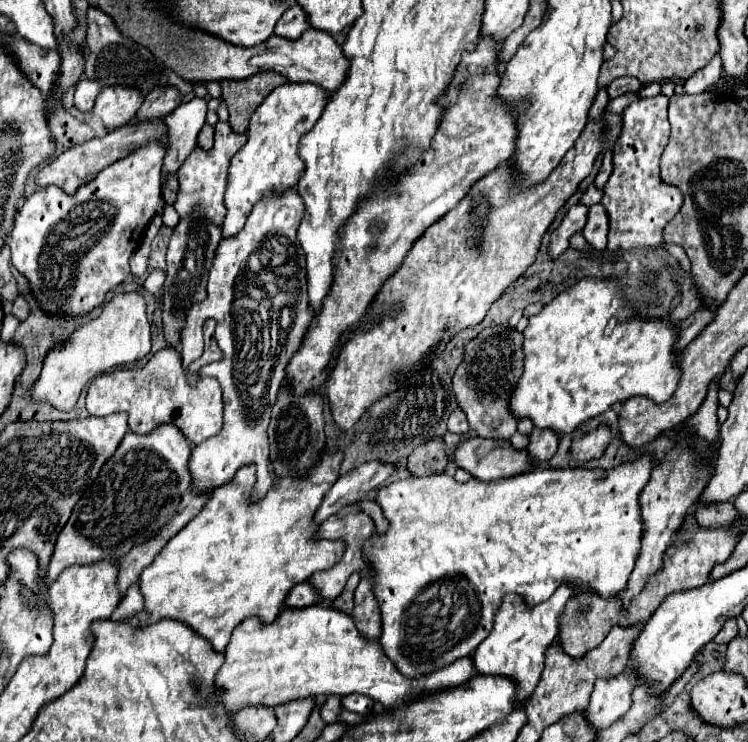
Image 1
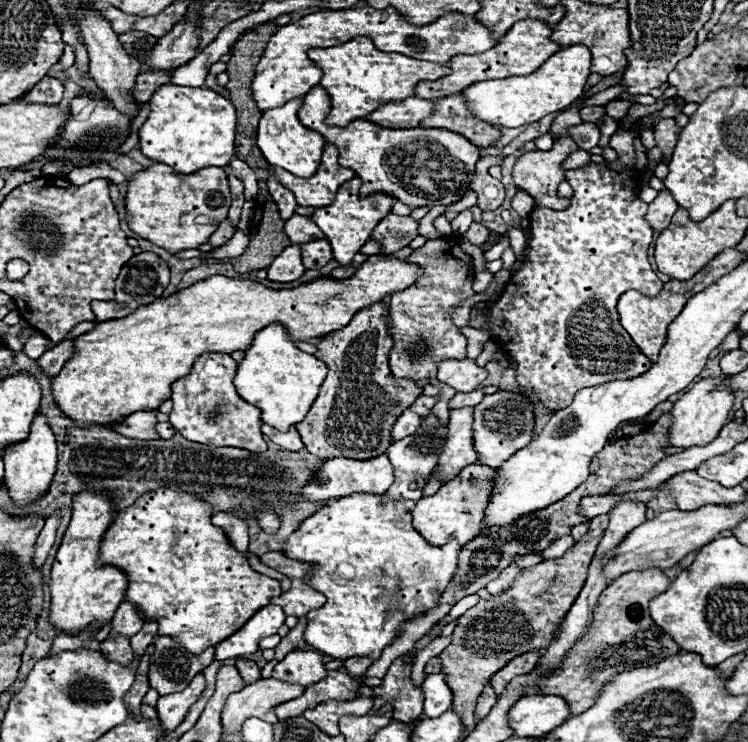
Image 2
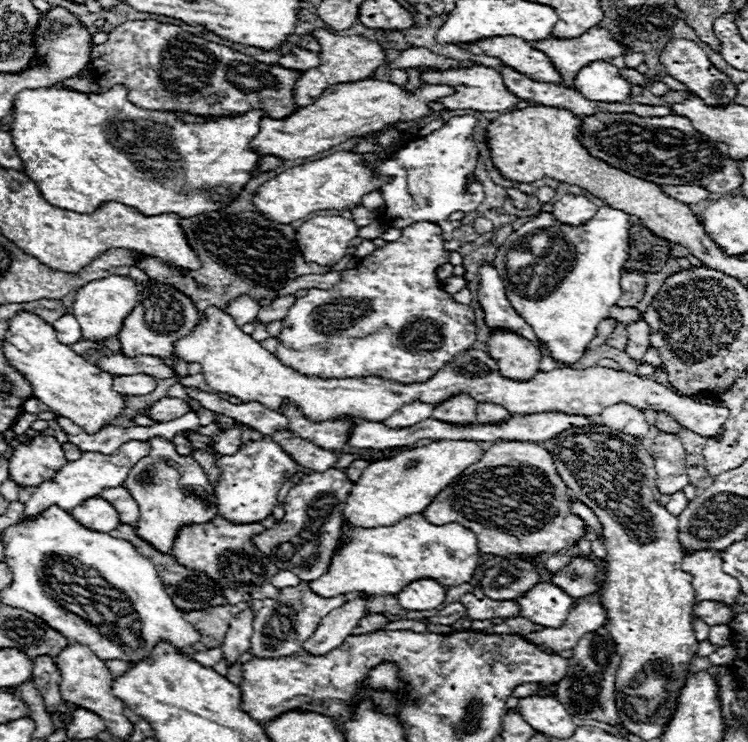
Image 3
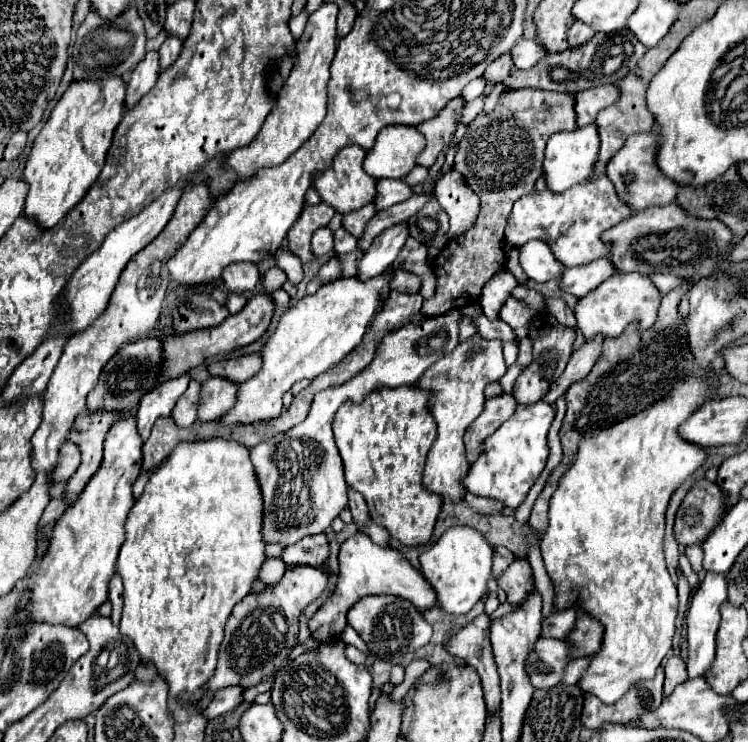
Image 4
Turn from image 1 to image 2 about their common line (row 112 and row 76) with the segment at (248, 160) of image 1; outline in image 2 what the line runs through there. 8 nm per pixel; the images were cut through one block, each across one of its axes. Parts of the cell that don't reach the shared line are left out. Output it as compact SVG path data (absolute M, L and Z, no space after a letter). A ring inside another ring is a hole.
M364 6L364 8L356 8L356 10L314 12L314 14L308 14L308 16L300 18L294 24L280 26L278 32L268 40L268 44L264 48L264 54L262 54L260 62L256 64L256 72L254 72L254 80L252 80L252 96L254 96L254 102L258 104L258 108L264 112L268 108L284 106L292 98L306 96L314 86L318 86L318 82L322 78L320 68L316 68L312 64L312 60L308 60L306 52L310 48L322 48L322 46L342 44L342 42L348 42L348 40L352 40L356 36L368 36L368 38L372 38L374 46L378 50L382 50L382 52L398 52L398 54L404 54L404 56L410 56L410 58L416 58L416 60L426 60L426 62L436 62L436 64L448 64L450 58L456 56L456 54L480 54L480 52L490 50L490 48L494 48L498 44L496 40L490 38L490 32L488 32L486 26L482 26L474 16L466 16L466 14L446 14L446 16L438 18L432 24L416 28L416 26L404 22L394 8L386 8L386 10L380 12L380 10L374 10L370 6Z

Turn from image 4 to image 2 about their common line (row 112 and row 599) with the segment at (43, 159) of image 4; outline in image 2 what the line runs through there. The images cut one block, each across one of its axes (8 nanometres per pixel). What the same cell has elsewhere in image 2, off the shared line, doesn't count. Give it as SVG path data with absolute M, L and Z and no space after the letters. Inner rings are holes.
M82 492L74 498L72 504L72 520L62 538L62 544L56 552L52 570L50 570L50 616L48 620L54 624L56 632L84 632L90 624L102 628L112 620L118 606L124 602L124 592L128 588L126 574L118 568L106 566L96 568L98 548L104 532L114 520L112 502L108 492Z

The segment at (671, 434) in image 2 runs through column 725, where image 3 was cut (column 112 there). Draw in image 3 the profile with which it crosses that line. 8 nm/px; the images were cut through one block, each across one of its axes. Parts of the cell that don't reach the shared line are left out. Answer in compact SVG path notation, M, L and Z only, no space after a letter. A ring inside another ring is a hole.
M18 314L12 318L4 340L6 360L22 372L32 388L34 396L44 402L54 414L70 418L86 432L100 432L106 424L114 424L126 410L124 396L112 390L114 376L86 362L70 346L64 346L56 338L56 330L36 314Z

